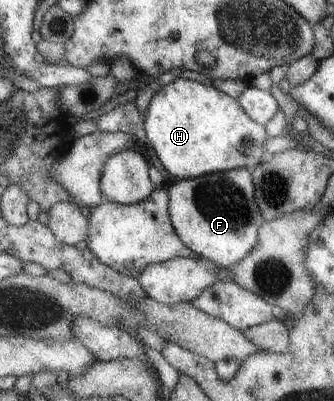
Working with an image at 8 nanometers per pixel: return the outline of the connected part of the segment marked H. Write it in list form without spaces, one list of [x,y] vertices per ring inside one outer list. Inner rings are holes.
[[[176,78],[172,82],[155,87],[143,118],[143,130],[147,144],[153,148],[156,159],[163,165],[172,180],[192,179],[212,172],[236,168],[251,170],[266,157],[262,144],[270,137],[265,126],[253,122],[241,108],[238,100],[229,97],[211,85],[202,85],[189,79]]]

